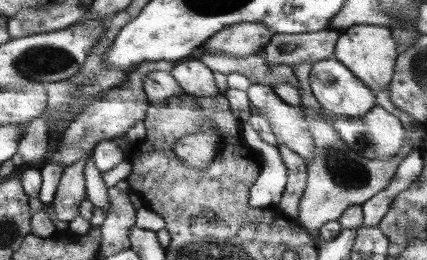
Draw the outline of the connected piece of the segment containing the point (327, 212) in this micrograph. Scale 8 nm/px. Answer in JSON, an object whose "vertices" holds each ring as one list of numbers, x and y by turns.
{"vertices":[[300,106,313,138,315,153,306,162,307,179,304,195,300,198,299,214,295,218,317,240,319,229,327,222,338,220,347,208,361,205,383,190,401,165,399,154,389,160,369,160,349,149,332,127,333,115,322,110,306,110]]}

